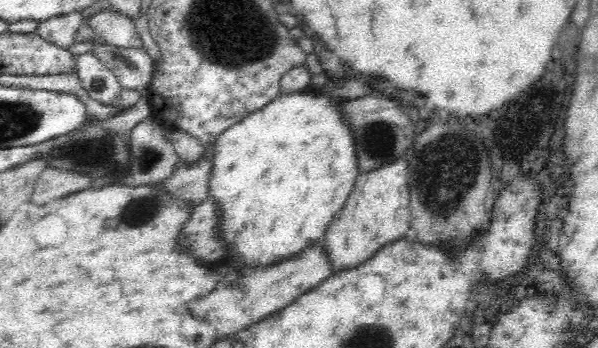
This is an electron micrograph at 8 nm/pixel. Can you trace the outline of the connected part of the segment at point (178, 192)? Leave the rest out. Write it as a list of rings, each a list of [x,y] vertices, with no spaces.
[[[201,157],[194,162],[182,162],[161,182],[161,187],[176,198],[183,198],[198,206],[209,196],[210,159]]]

